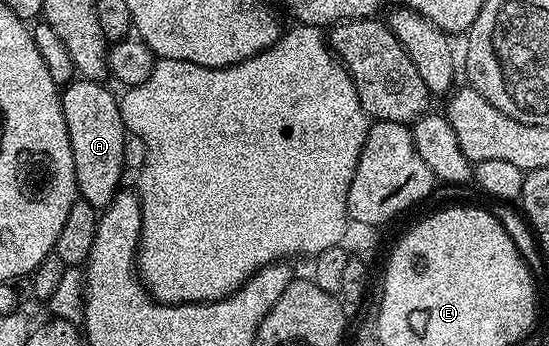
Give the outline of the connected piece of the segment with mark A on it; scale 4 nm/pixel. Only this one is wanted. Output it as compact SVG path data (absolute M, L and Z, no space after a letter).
M74 79L61 89L63 119L67 123L67 135L71 139L71 155L75 159L75 179L80 200L102 210L113 201L113 196L122 188L121 176L125 173L125 137L127 130L121 118L121 103L118 94L100 81Z

